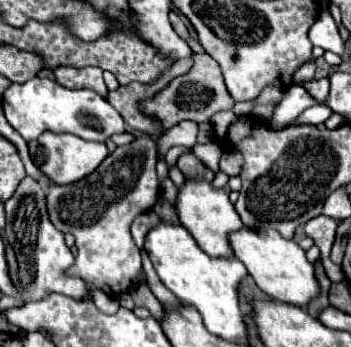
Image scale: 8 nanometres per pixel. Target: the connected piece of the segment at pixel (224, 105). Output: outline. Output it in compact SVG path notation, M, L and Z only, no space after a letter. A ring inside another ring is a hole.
M196 53L194 67L186 75L176 77L166 89L162 89L156 97L152 97L144 103L144 111L158 117L162 121L164 129L170 129L172 125L176 125L182 119L192 119L198 123L210 121L210 117L214 113L228 111L232 107L234 107L234 99L226 89L222 69L214 59L210 59L208 53Z

